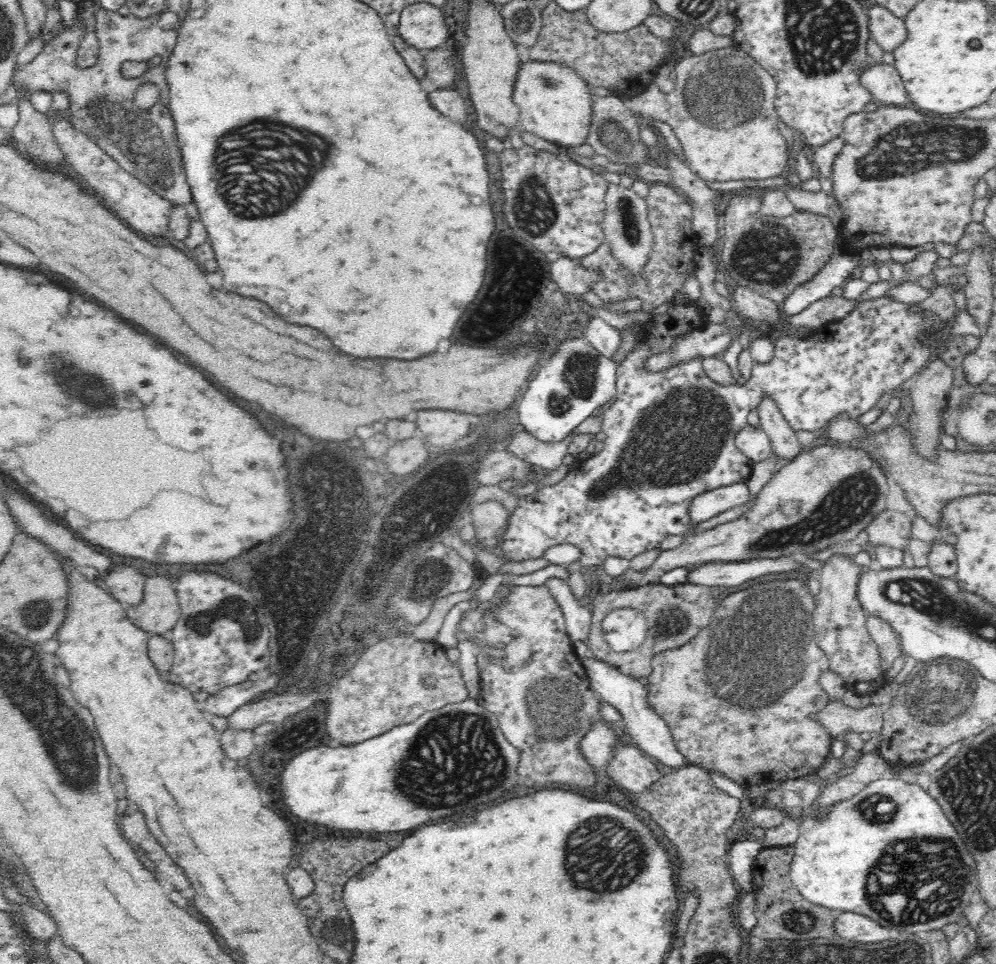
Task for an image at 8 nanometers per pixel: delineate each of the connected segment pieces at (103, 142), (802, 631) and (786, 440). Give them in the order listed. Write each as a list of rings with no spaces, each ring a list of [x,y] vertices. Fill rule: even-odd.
[[[104,7],[96,10],[94,32],[101,44],[101,63],[90,68],[81,68],[76,62],[78,48],[86,30],[86,26],[76,18],[75,23],[65,24],[54,38],[50,38],[32,62],[18,64],[14,68],[11,84],[26,96],[32,92],[48,92],[50,96],[58,92],[65,94],[70,103],[68,120],[76,130],[88,134],[104,152],[114,157],[120,167],[171,201],[173,206],[184,206],[192,202],[191,192],[181,163],[181,150],[173,118],[168,109],[169,88],[164,74],[166,66],[162,62],[133,79],[122,74],[122,64],[128,60],[151,62],[154,56],[161,56],[165,61],[174,51],[177,27],[161,27],[158,23],[160,15],[161,13],[156,13],[139,17],[130,13],[120,16],[118,11]],[[146,81],[160,87],[160,102],[150,110],[140,111],[134,107],[133,96],[135,88]]]
[[[800,579],[774,580],[774,582],[776,584],[772,584],[772,586],[760,584],[760,588],[756,588],[756,590],[749,588],[749,580],[736,587],[713,588],[715,614],[708,620],[708,624],[704,624],[696,638],[690,639],[686,644],[657,652],[652,658],[652,671],[647,676],[648,685],[645,694],[647,706],[665,720],[678,751],[684,753],[684,756],[690,759],[691,764],[696,764],[705,770],[716,769],[743,787],[802,778],[816,772],[830,756],[830,744],[834,738],[820,719],[812,717],[814,714],[822,712],[831,701],[826,689],[820,685],[819,681],[821,674],[829,670],[829,661],[816,639],[816,631],[813,630],[815,600]]]
[[[764,398],[758,408],[760,427],[768,435],[774,454],[781,463],[789,463],[802,452],[809,451],[810,446],[802,446],[796,437],[796,431],[789,426],[787,420],[777,410],[776,405]]]

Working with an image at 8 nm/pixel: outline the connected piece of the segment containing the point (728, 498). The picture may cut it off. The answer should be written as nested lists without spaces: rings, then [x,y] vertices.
[[[746,482],[729,484],[696,495],[689,508],[689,518],[694,524],[706,522],[732,508],[740,508],[750,502],[750,490]]]

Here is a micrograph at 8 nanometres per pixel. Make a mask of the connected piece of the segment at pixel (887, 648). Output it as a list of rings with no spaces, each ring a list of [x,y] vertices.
[[[869,616],[865,627],[871,636],[871,640],[877,644],[878,657],[880,657],[880,670],[886,673],[896,658],[904,655],[897,638],[897,634],[881,618]]]

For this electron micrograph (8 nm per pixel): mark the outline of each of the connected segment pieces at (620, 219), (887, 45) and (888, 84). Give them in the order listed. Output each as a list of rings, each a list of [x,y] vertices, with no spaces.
[[[614,182],[608,183],[606,186],[605,200],[608,203],[606,206],[606,217],[603,220],[603,233],[605,234],[605,240],[608,241],[610,249],[614,251],[614,256],[618,258],[620,263],[624,263],[626,267],[630,267],[630,271],[639,271],[639,268],[646,262],[647,254],[651,249],[653,240],[649,222],[647,219],[647,206],[645,201],[636,194],[630,188],[624,188],[622,184],[614,184]]]
[[[882,6],[868,8],[869,34],[884,52],[892,52],[906,40],[905,24],[903,19],[896,16],[890,9]]]
[[[870,59],[860,72],[860,85],[884,105],[906,107],[910,105],[897,69],[890,64],[878,64]]]

